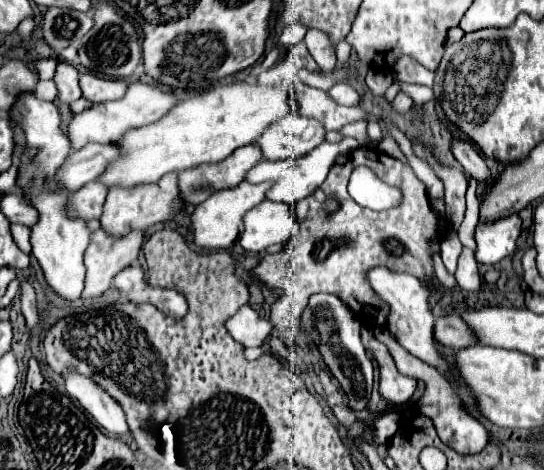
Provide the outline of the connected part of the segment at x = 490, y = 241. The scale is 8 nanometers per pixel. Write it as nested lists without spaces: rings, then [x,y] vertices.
[[[518,214],[500,218],[496,222],[476,226],[476,260],[482,264],[496,264],[516,250],[516,238],[520,234],[522,220]]]

